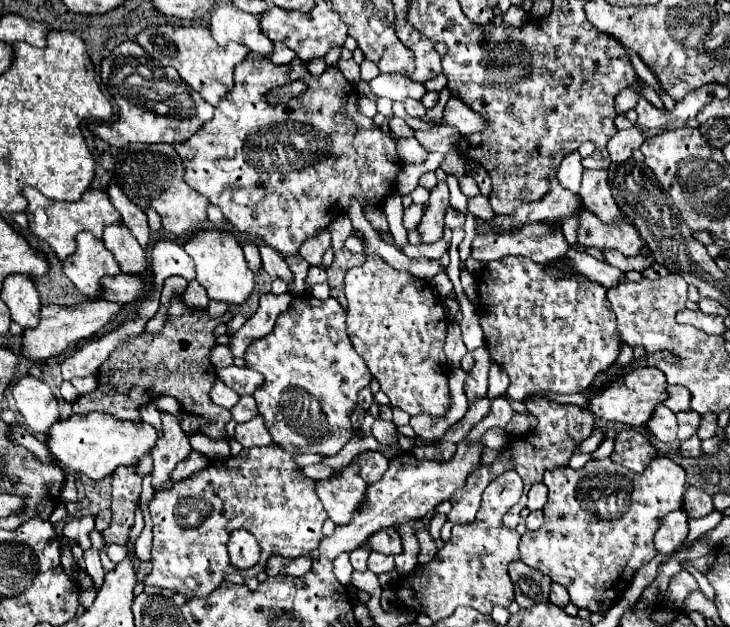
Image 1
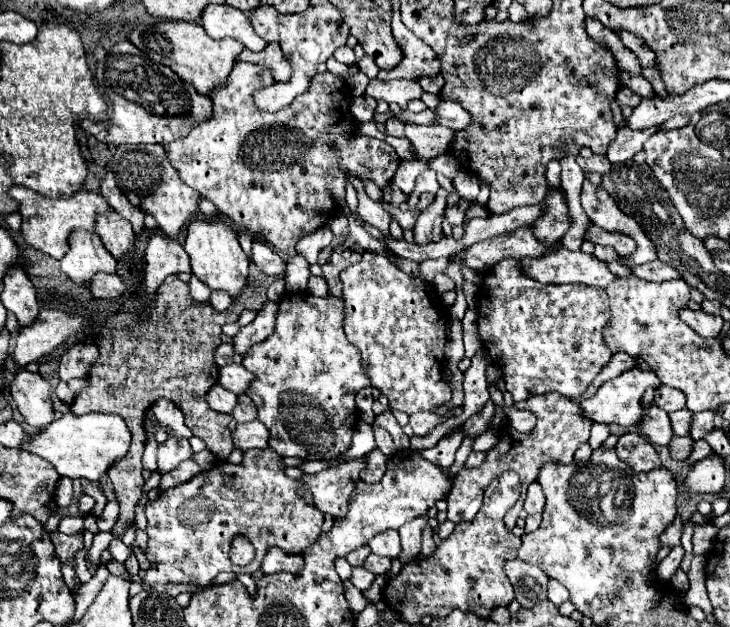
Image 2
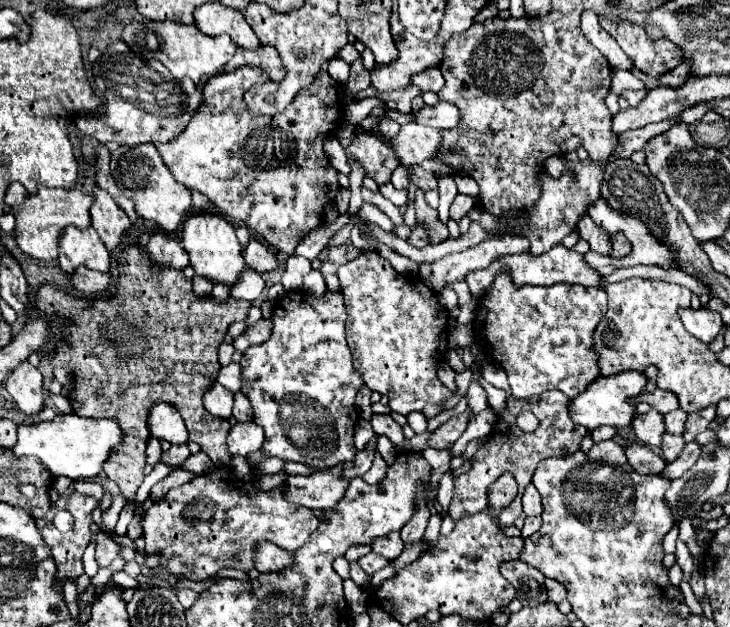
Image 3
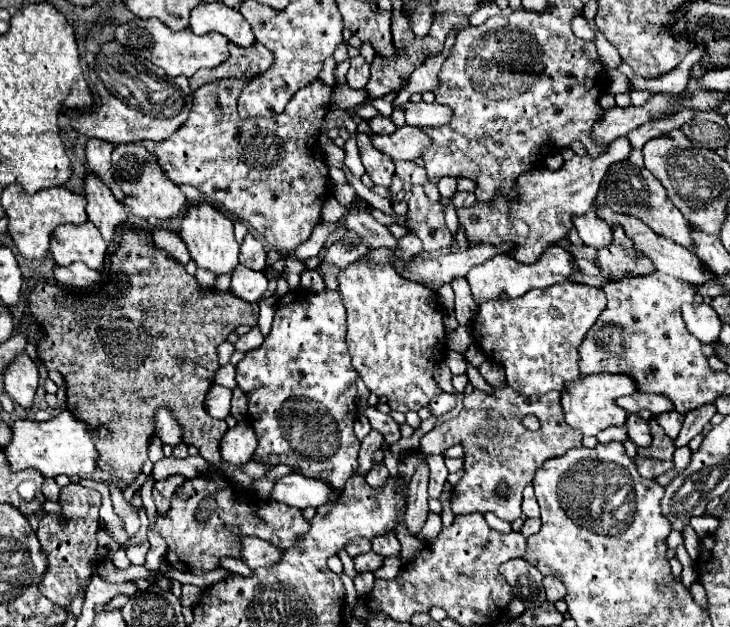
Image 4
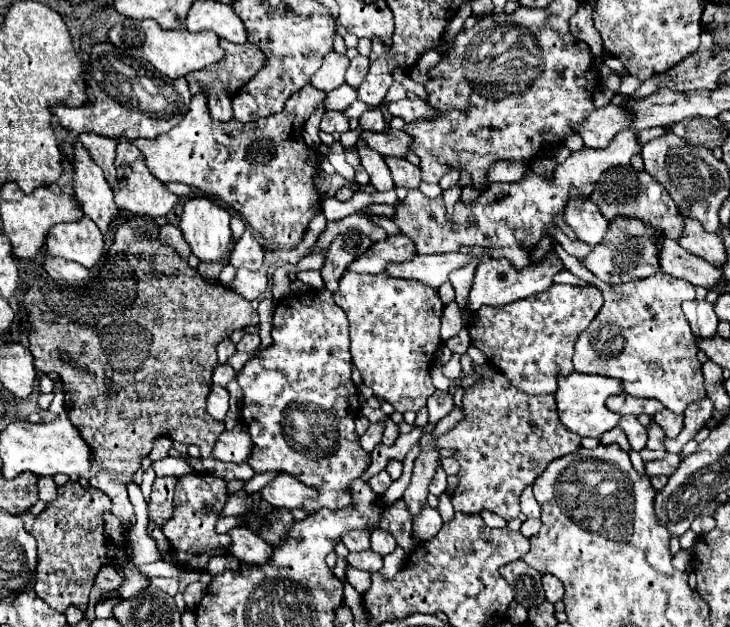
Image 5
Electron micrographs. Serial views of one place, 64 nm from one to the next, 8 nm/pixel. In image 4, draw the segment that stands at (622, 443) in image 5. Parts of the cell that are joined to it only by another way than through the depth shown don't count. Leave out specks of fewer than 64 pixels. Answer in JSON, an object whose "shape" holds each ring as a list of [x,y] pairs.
{"shape":[[[606,428],[604,432],[598,432],[596,434],[596,440],[598,442],[612,442],[612,440],[618,440],[618,442],[624,442],[628,436],[626,436],[626,428]]]}

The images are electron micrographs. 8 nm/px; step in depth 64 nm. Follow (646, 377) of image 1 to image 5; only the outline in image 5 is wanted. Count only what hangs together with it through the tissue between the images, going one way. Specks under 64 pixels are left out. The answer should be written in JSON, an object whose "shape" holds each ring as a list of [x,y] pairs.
{"shape":[[[572,372],[570,376],[558,376],[556,402],[558,402],[558,412],[560,412],[562,424],[566,424],[568,430],[572,430],[580,436],[600,438],[606,430],[612,430],[620,422],[620,416],[616,416],[614,412],[608,412],[608,408],[604,408],[604,400],[608,400],[608,396],[614,396],[620,392],[624,392],[620,380],[612,380],[608,376],[592,376],[592,374],[578,374],[578,372]]]}

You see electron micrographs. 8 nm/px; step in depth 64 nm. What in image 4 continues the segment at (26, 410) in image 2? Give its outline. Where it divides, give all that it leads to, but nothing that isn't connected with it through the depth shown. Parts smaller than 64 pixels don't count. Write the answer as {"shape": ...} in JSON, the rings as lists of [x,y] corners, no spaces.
{"shape":[[[28,354],[16,356],[16,360],[4,372],[4,388],[6,388],[6,392],[24,410],[30,410],[34,406],[38,380],[40,380],[38,368],[28,358]]]}

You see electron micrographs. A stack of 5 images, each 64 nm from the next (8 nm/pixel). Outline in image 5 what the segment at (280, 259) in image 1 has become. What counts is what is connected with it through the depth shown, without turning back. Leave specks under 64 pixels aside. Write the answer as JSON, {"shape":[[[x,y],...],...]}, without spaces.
{"shape":[[[250,230],[242,234],[242,238],[236,242],[234,252],[232,252],[232,266],[236,268],[248,268],[248,270],[258,270],[264,260],[264,250],[262,246],[252,238]]]}

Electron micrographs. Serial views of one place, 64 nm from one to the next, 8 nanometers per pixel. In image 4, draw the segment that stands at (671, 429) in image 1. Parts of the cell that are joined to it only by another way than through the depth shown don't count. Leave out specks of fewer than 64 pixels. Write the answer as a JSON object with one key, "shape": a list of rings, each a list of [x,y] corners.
{"shape":[[[630,414],[630,418],[626,420],[626,430],[628,430],[630,440],[632,440],[636,446],[646,448],[646,446],[652,444],[650,424],[648,424],[648,420],[644,420],[640,414]]]}

